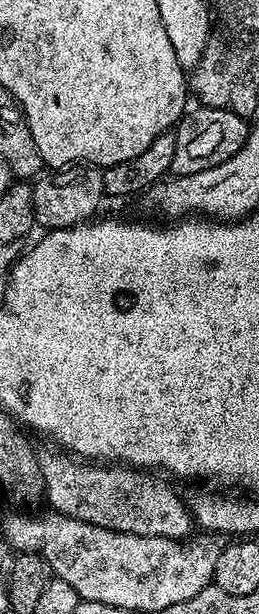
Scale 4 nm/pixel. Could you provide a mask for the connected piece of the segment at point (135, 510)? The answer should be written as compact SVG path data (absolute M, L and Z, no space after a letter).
M65 452L42 453L39 458L45 485L44 501L68 518L78 518L99 528L135 536L163 536L185 540L195 523L189 507L156 473L124 464L86 464Z

